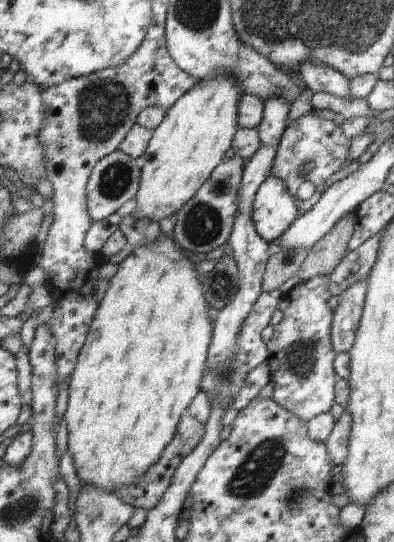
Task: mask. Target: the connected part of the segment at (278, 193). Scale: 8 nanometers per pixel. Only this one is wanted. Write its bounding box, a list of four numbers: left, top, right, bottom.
[255,176,299,242]

